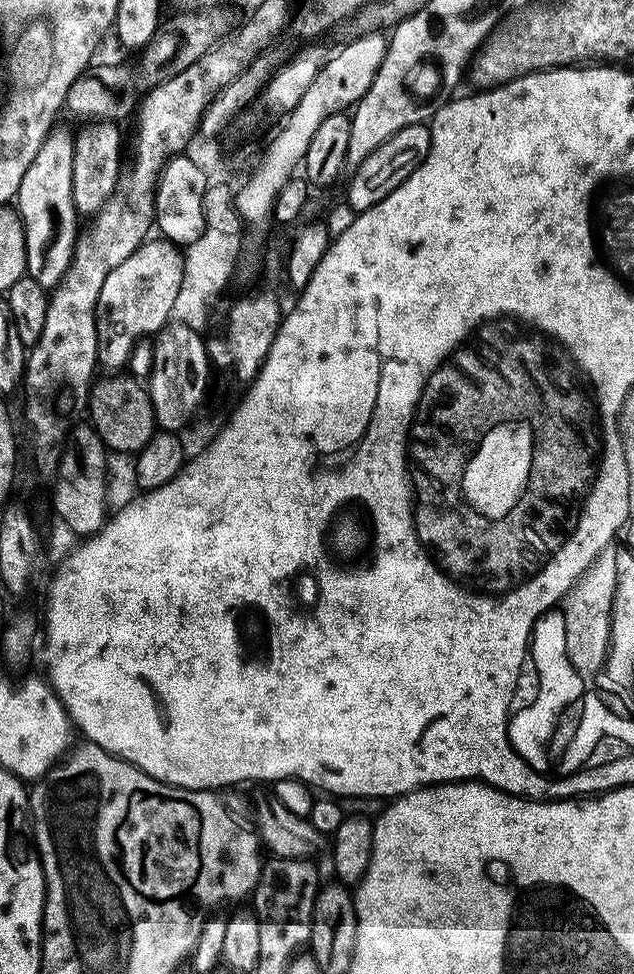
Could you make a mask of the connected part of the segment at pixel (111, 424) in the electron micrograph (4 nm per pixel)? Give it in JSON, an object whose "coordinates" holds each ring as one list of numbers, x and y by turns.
{"coordinates":[[108,374,105,380,97,379,88,396,87,415,90,423,100,436,105,449,112,452,141,452,157,431,156,415,152,412,152,400,147,387,131,374]]}

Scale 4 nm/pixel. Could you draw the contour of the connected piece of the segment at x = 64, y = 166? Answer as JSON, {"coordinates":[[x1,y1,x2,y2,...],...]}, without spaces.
{"coordinates":[[62,124,53,127,35,155,16,195,16,208,24,222,27,275,46,289,55,288,72,261,80,230,79,213,73,202,73,156,75,135]]}

